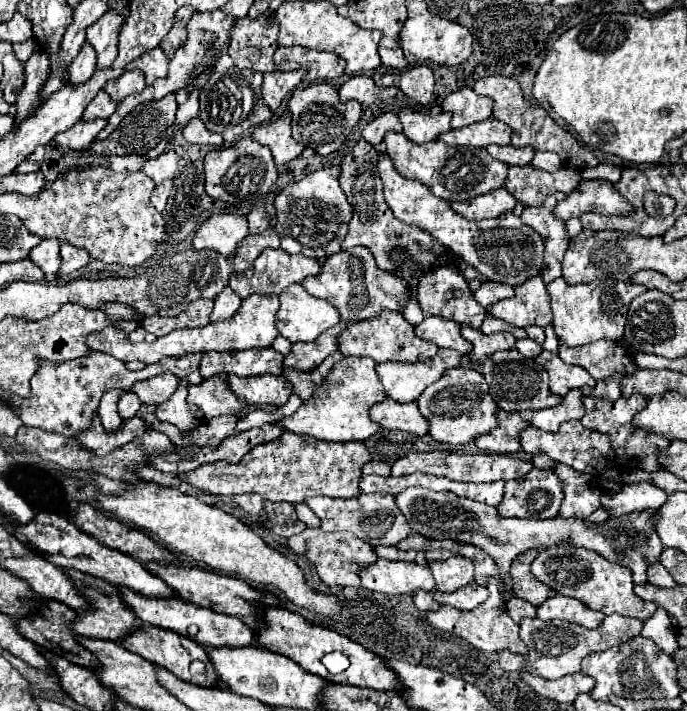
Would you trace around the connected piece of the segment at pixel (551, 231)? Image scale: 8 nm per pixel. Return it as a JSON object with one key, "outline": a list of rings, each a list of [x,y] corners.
{"outline":[[[547,196],[545,204],[541,206],[525,206],[521,220],[529,228],[533,228],[537,234],[541,234],[545,242],[545,262],[541,276],[549,284],[555,278],[561,276],[561,260],[569,246],[569,238],[565,234],[565,222],[561,222],[557,216],[553,216],[553,206],[557,204],[555,196]]]}

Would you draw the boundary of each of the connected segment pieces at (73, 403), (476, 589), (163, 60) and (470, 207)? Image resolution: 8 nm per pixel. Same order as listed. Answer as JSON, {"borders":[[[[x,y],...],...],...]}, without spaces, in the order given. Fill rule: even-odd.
{"borders":[[[[89,352],[89,356],[81,356],[77,360],[69,360],[61,364],[41,360],[35,376],[31,378],[31,396],[25,400],[19,400],[17,396],[13,396],[13,400],[9,400],[9,406],[21,418],[25,426],[43,428],[43,430],[57,432],[63,436],[77,436],[79,432],[89,428],[91,418],[93,418],[91,414],[99,408],[99,400],[107,390],[111,388],[129,390],[135,382],[147,380],[163,372],[173,372],[175,376],[179,376],[181,380],[189,384],[201,384],[203,382],[203,376],[199,374],[201,358],[203,358],[201,352],[187,354],[183,358],[165,358],[155,364],[145,366],[139,372],[129,372],[123,362],[103,352]]],[[[471,582],[465,588],[459,588],[459,590],[451,592],[451,594],[447,594],[447,592],[435,592],[433,598],[439,604],[449,604],[449,606],[453,606],[457,610],[473,610],[475,606],[479,606],[487,598],[487,588]]],[[[153,48],[151,52],[141,54],[135,62],[127,64],[125,70],[135,70],[135,68],[141,70],[145,74],[147,84],[151,86],[155,80],[167,76],[167,64],[169,64],[169,58],[165,56],[165,52],[161,48]]],[[[497,188],[493,192],[481,194],[467,202],[453,202],[451,206],[457,214],[465,216],[467,220],[485,220],[485,218],[495,218],[499,214],[505,214],[507,210],[513,210],[515,204],[517,200],[505,188]]]]}

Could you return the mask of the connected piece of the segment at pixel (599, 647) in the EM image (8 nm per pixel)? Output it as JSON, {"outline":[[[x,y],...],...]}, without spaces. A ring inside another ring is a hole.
{"outline":[[[611,614],[611,616],[605,616],[605,620],[593,628],[593,630],[587,630],[583,626],[577,626],[577,624],[571,624],[571,622],[565,622],[565,620],[539,620],[539,618],[525,618],[521,622],[521,638],[529,650],[527,656],[519,656],[519,654],[511,654],[507,650],[499,652],[499,664],[503,670],[513,670],[513,672],[533,672],[541,678],[547,678],[547,680],[557,680],[561,676],[567,676],[567,674],[575,674],[581,670],[581,660],[593,652],[603,652],[603,650],[609,650],[613,646],[619,646],[623,644],[625,640],[641,634],[641,628],[643,628],[643,622],[641,620],[635,620],[635,618],[625,618],[625,616],[619,616],[619,614]]]}

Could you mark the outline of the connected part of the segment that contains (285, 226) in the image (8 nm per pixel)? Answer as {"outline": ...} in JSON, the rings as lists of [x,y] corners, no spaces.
{"outline":[[[319,168],[307,174],[301,182],[287,186],[277,198],[275,230],[281,238],[281,248],[289,254],[305,254],[309,258],[327,258],[341,250],[341,242],[351,220],[351,206],[337,178],[339,168]]]}

